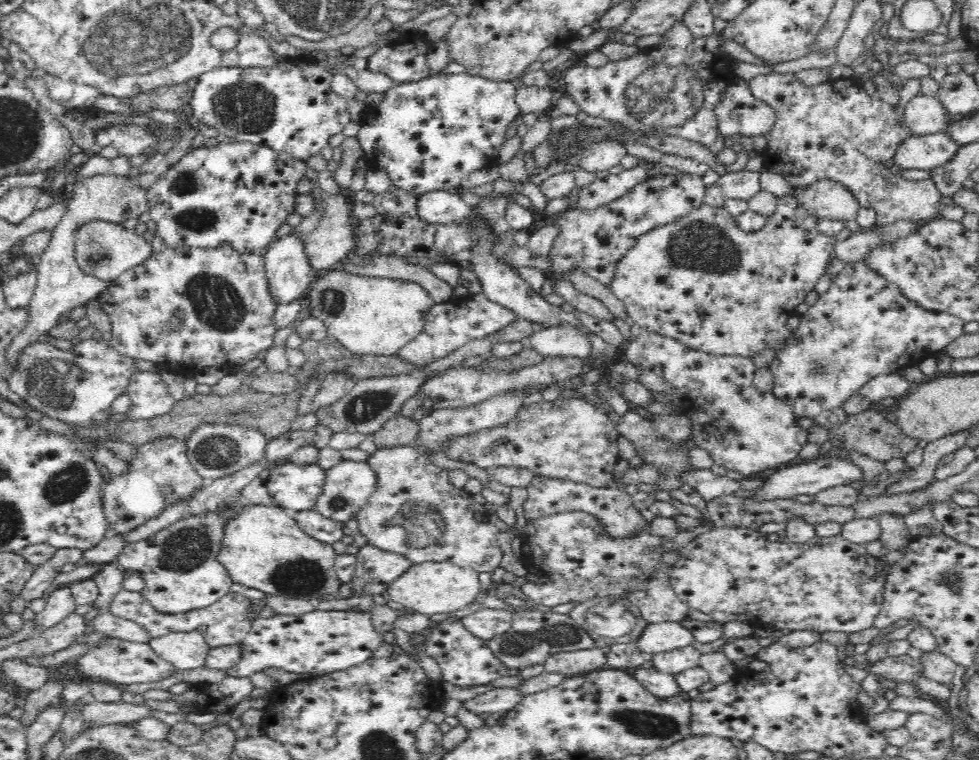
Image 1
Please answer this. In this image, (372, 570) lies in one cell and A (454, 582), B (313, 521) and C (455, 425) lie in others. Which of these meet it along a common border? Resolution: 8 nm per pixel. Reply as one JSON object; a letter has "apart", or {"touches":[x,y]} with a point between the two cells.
{"A":{"touches":[398,577]},"B":"apart","C":{"touches":[391,552]}}

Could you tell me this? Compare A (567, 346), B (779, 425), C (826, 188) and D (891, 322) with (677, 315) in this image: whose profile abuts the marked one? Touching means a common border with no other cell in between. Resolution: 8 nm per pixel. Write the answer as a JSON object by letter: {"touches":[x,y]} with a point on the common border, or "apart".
{"A":"apart","B":{"touches":[691,347]},"C":{"touches":[804,207]},"D":{"touches":[788,343]}}

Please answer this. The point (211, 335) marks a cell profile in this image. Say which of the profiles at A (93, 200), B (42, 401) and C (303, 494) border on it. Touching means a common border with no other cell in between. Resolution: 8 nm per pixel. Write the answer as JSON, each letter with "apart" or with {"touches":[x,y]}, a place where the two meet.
{"A":{"touches":[104,290]},"B":{"touches":[120,353]},"C":"apart"}

